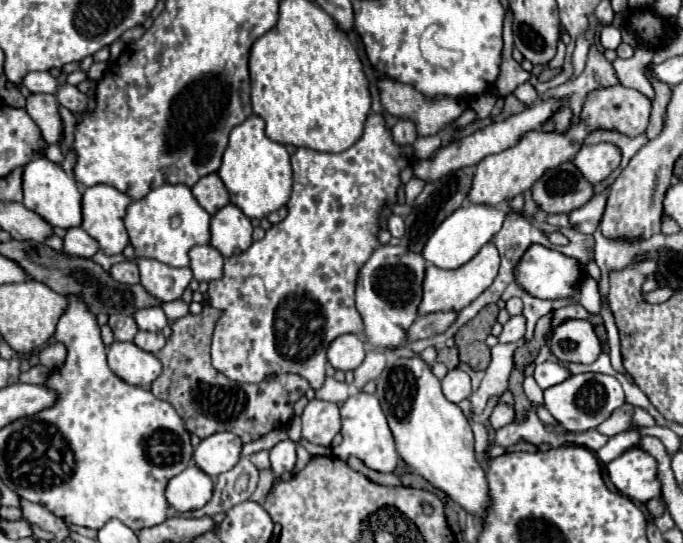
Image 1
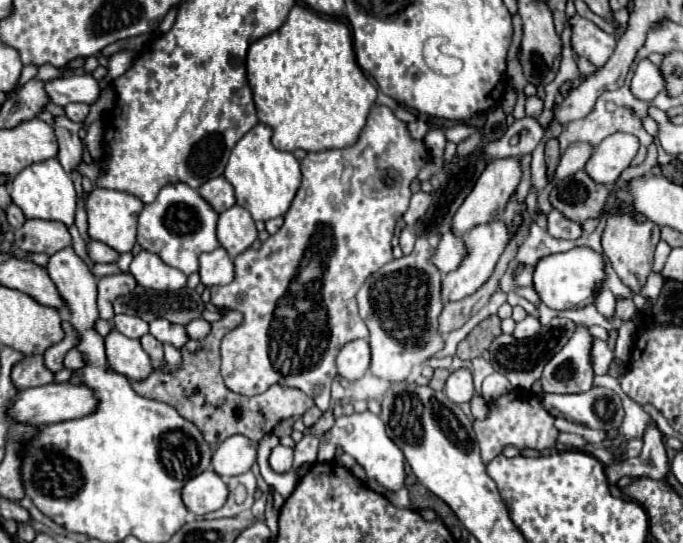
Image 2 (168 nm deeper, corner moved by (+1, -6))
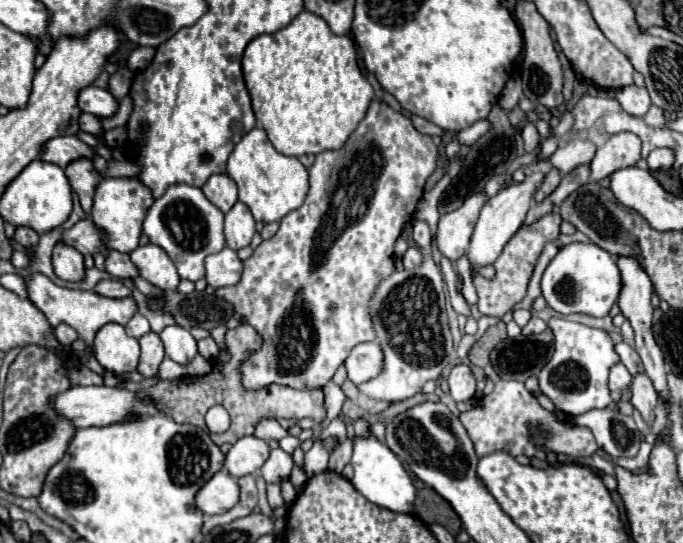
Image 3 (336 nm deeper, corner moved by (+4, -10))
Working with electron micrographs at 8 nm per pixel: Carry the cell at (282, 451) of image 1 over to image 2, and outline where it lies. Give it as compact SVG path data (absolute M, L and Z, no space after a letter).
M279 444L277 448L273 448L269 464L275 472L289 472L293 468L293 448L285 448Z

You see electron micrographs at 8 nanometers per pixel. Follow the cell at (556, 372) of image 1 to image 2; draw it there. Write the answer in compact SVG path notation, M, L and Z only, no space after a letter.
M577 326L573 338L557 352L543 370L541 386L543 392L571 394L585 392L593 386L591 368L591 334L585 326Z

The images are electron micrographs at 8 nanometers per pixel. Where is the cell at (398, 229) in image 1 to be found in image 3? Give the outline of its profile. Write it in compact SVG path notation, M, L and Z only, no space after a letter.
M410 246L410 248L408 248L408 252L404 254L404 268L406 268L406 270L418 268L418 266L420 266L420 260L422 260L422 256L420 256L420 250Z

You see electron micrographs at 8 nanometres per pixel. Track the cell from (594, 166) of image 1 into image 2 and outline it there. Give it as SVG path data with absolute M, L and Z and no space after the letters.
M611 134L607 136L591 154L585 164L585 172L597 184L613 184L619 174L631 164L639 148L639 142L631 134Z

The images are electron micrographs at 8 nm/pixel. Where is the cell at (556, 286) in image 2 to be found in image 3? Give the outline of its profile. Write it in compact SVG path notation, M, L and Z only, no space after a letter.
M576 242L560 248L542 276L542 294L548 306L560 314L588 314L602 318L610 312L620 296L622 280L616 258L600 246Z

